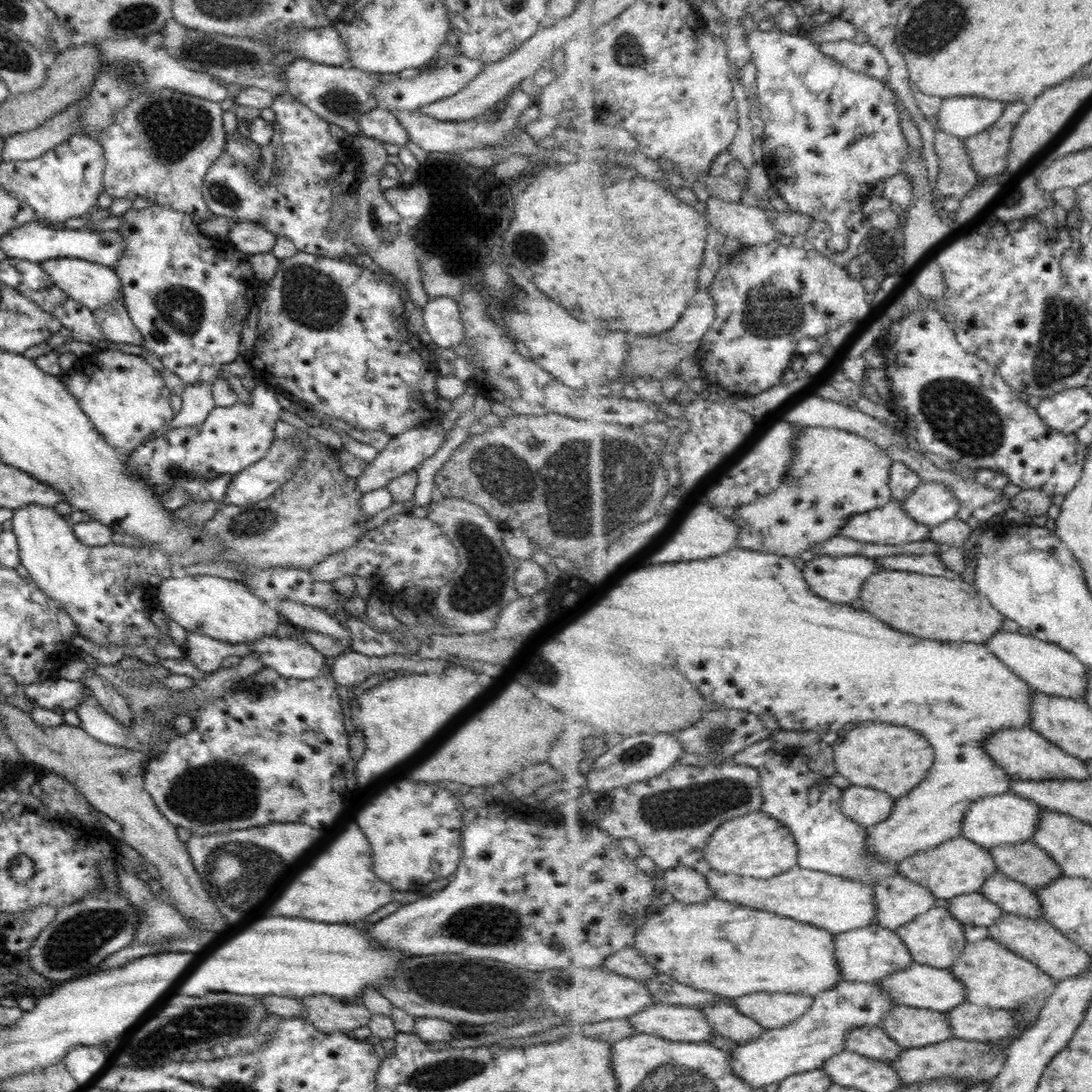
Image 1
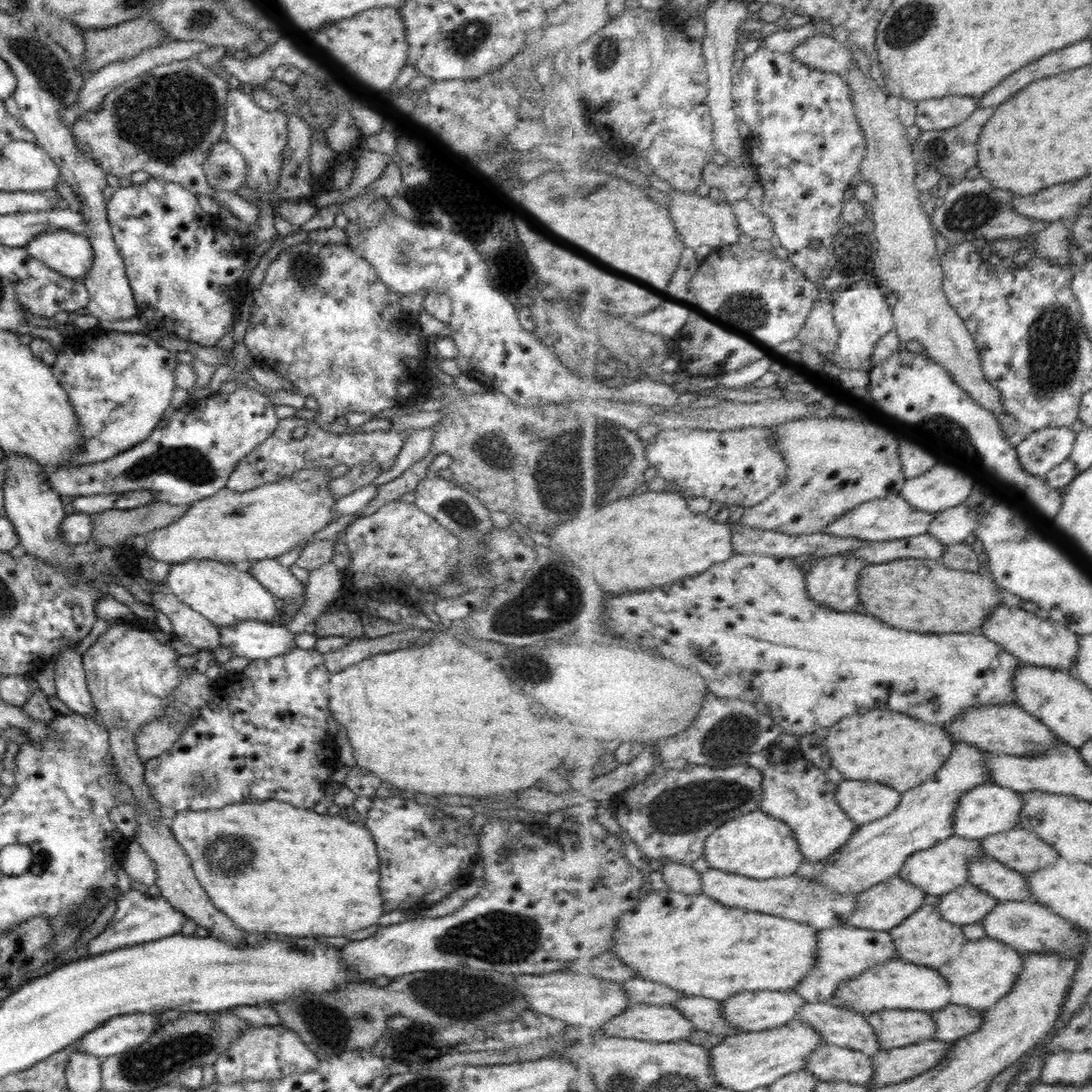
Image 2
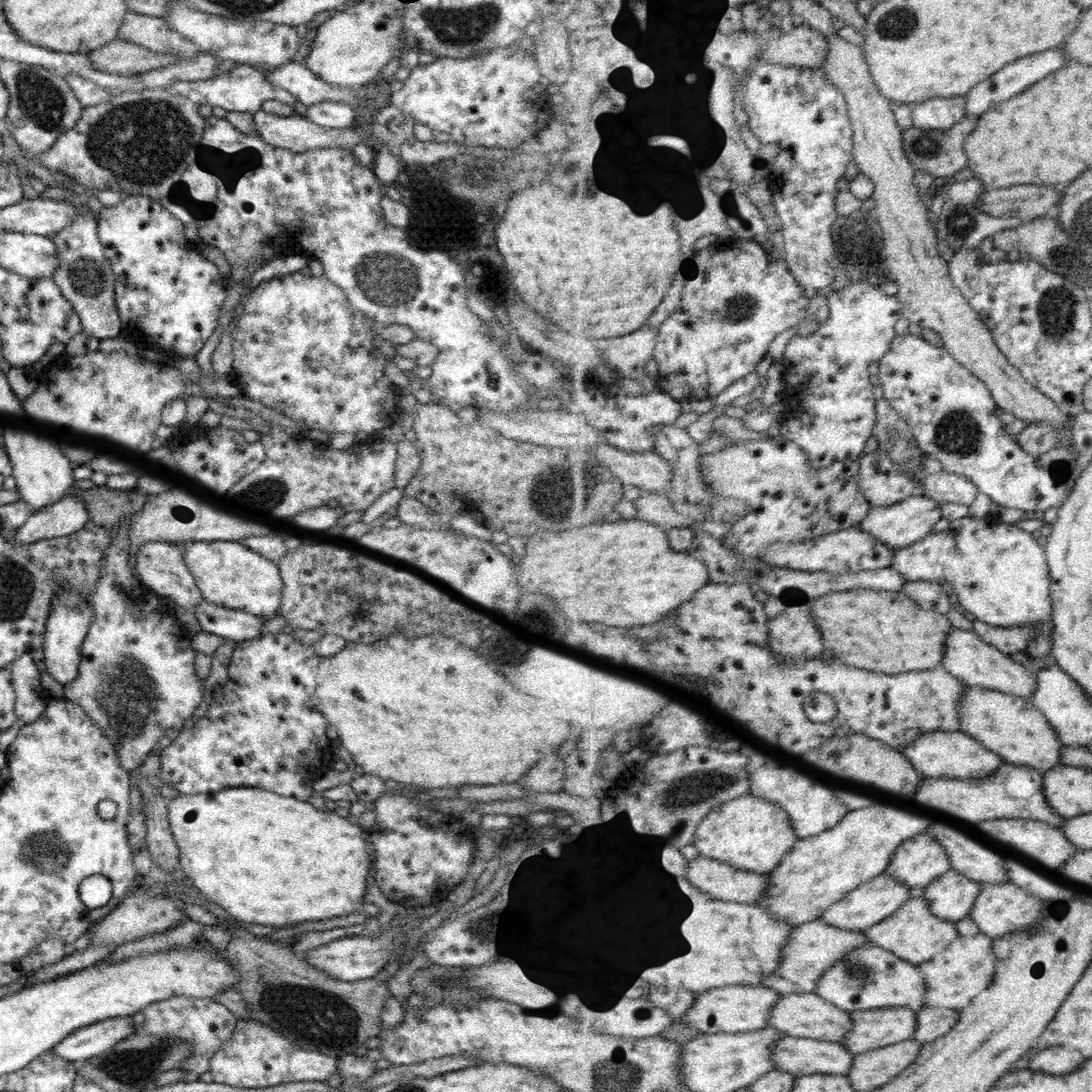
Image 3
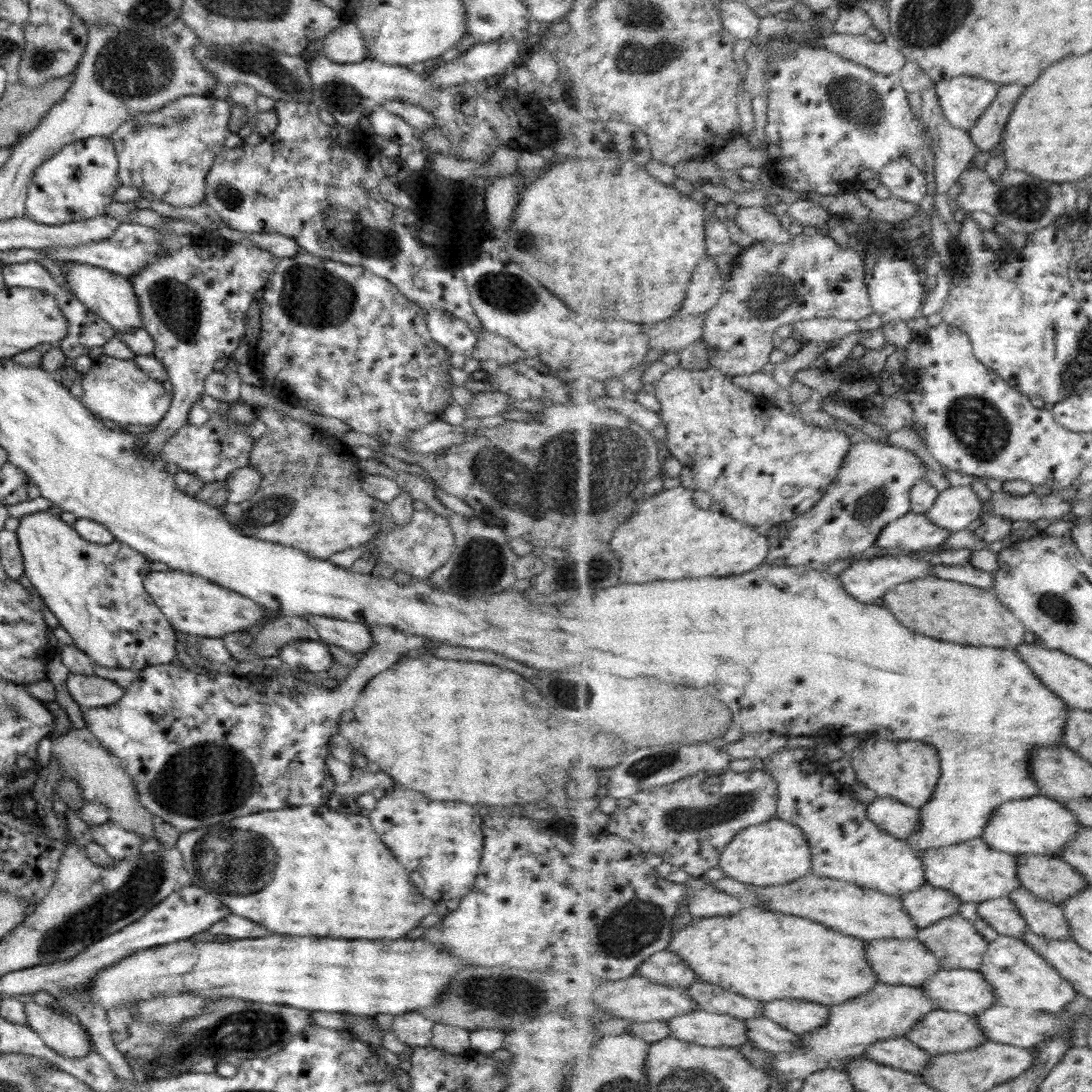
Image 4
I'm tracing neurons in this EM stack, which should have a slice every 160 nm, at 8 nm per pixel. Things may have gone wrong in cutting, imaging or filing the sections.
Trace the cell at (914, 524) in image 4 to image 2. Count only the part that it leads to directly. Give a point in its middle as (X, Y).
(892, 518)

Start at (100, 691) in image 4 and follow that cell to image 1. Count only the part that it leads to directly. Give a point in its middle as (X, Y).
(54, 694)

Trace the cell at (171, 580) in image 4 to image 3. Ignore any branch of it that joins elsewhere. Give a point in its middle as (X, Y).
(229, 576)

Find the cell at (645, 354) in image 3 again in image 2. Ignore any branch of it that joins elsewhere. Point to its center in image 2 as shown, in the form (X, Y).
(670, 319)

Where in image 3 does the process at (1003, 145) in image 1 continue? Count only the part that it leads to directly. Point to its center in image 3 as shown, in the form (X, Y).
(942, 153)

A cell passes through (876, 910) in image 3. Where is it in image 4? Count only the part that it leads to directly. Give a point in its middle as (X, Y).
(931, 904)

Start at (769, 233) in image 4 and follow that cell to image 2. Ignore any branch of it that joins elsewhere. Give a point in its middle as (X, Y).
(700, 220)

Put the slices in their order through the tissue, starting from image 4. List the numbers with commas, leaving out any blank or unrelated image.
4, 1, 2, 3

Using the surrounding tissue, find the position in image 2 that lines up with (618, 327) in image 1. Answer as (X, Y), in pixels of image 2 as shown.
(617, 306)

